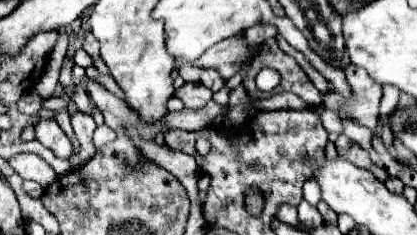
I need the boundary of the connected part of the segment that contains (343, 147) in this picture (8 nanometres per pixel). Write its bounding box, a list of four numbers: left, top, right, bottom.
[336,135,388,181]

